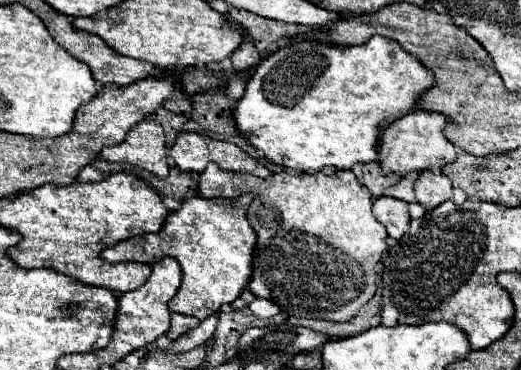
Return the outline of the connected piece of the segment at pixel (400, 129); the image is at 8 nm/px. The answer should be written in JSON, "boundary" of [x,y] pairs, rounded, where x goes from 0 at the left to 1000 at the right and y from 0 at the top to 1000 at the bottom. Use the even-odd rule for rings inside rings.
{"boundary":[[[797,295],[785,311],[754,327],[727,376],[727,446],[739,462],[758,462],[758,468],[793,468],[793,462],[839,462],[854,451],[858,441],[869,441],[877,430],[877,397],[858,381],[850,365],[850,349],[858,338],[858,316],[846,305],[831,300],[812,300]]]}

